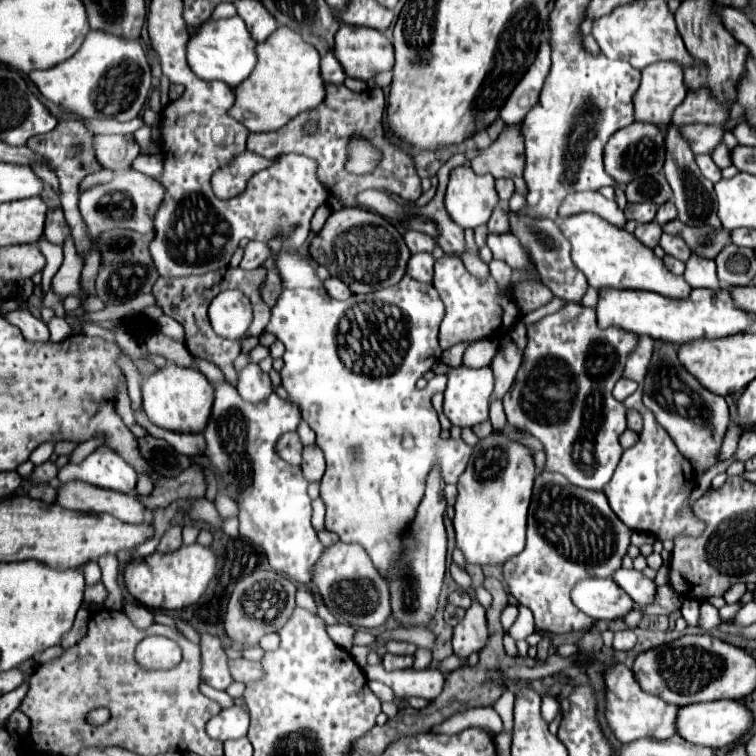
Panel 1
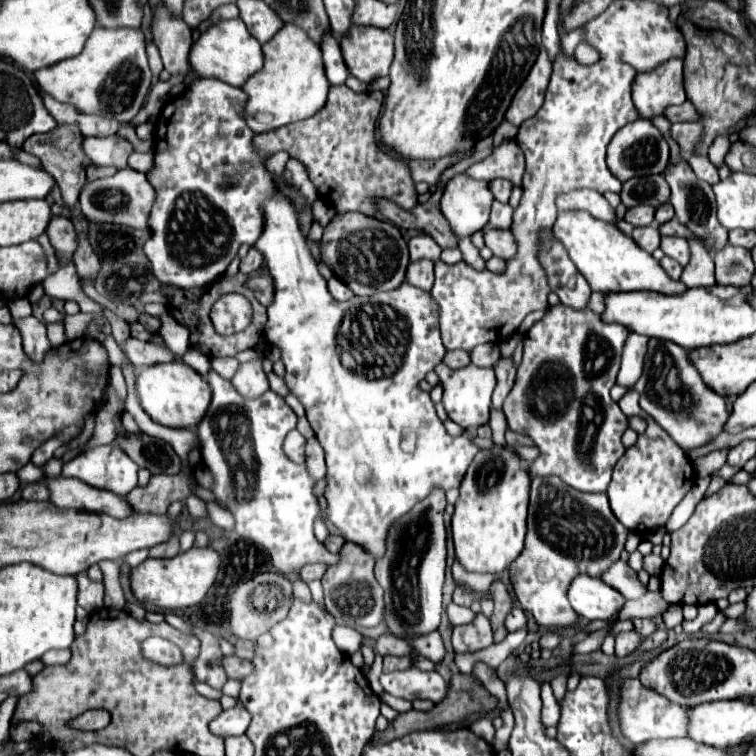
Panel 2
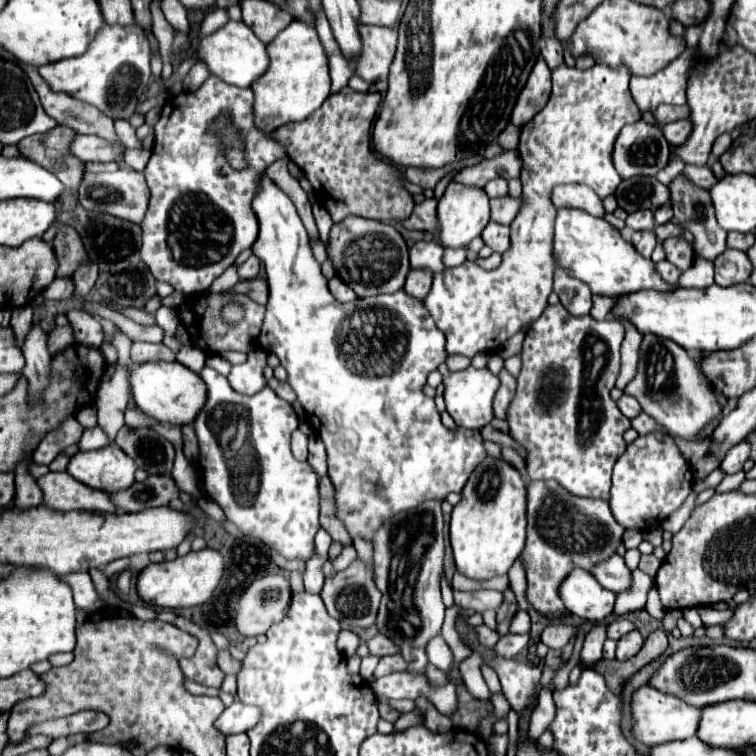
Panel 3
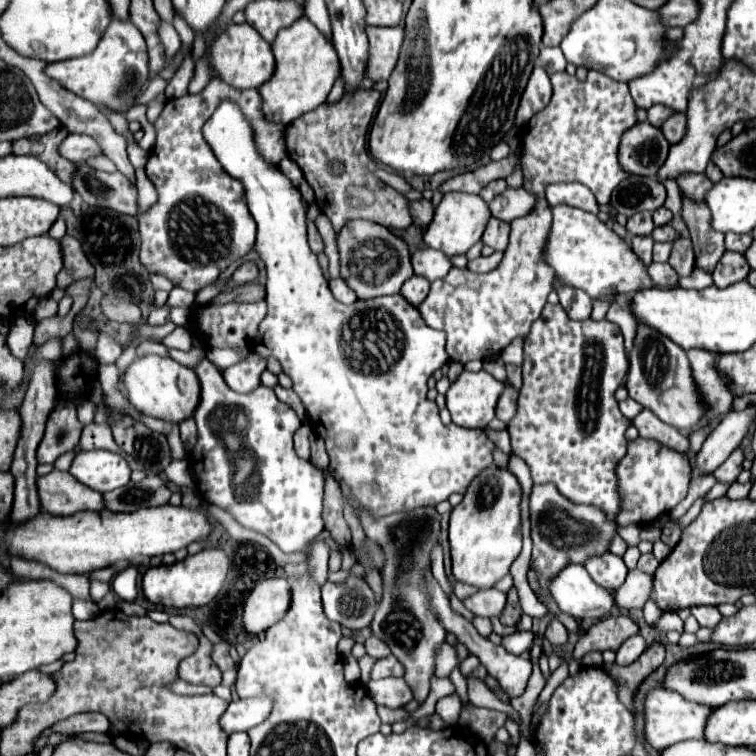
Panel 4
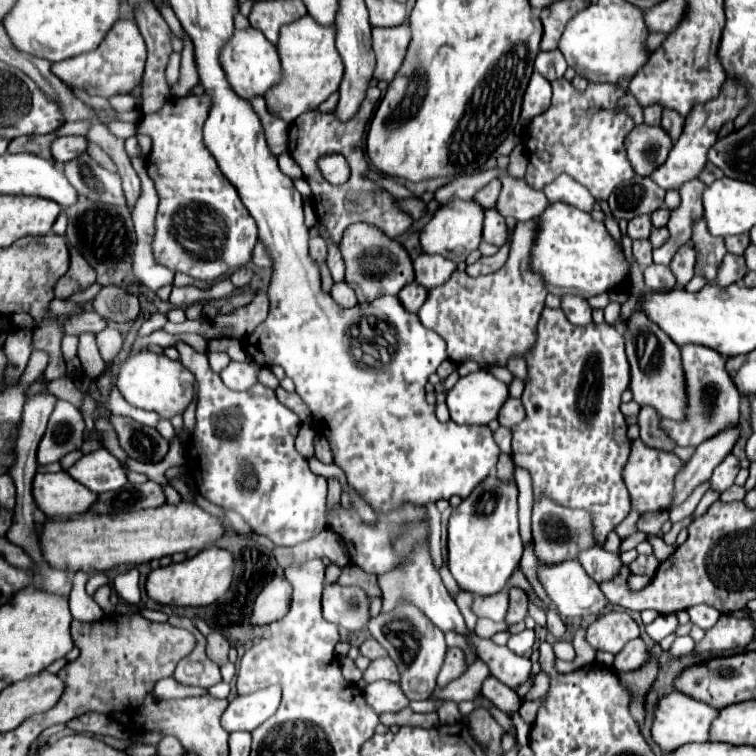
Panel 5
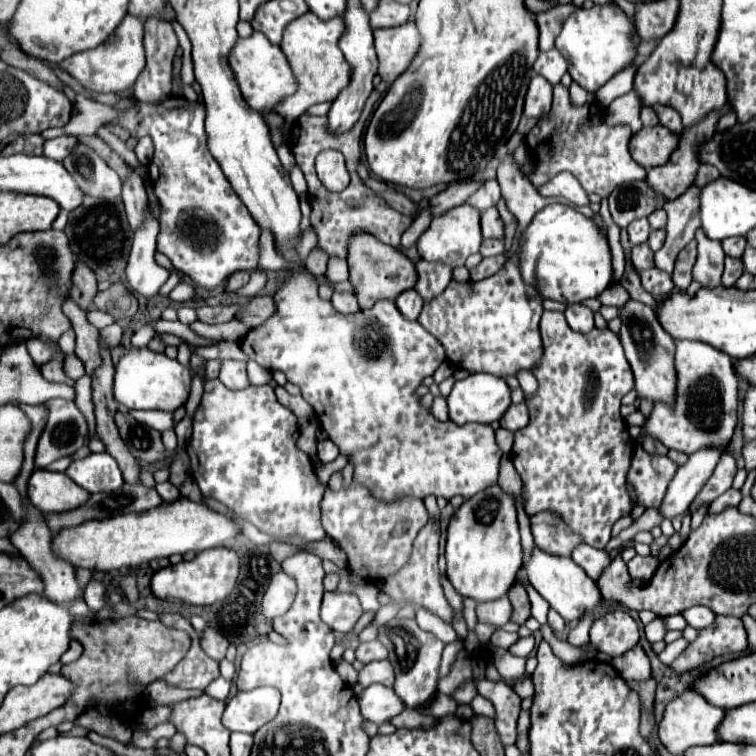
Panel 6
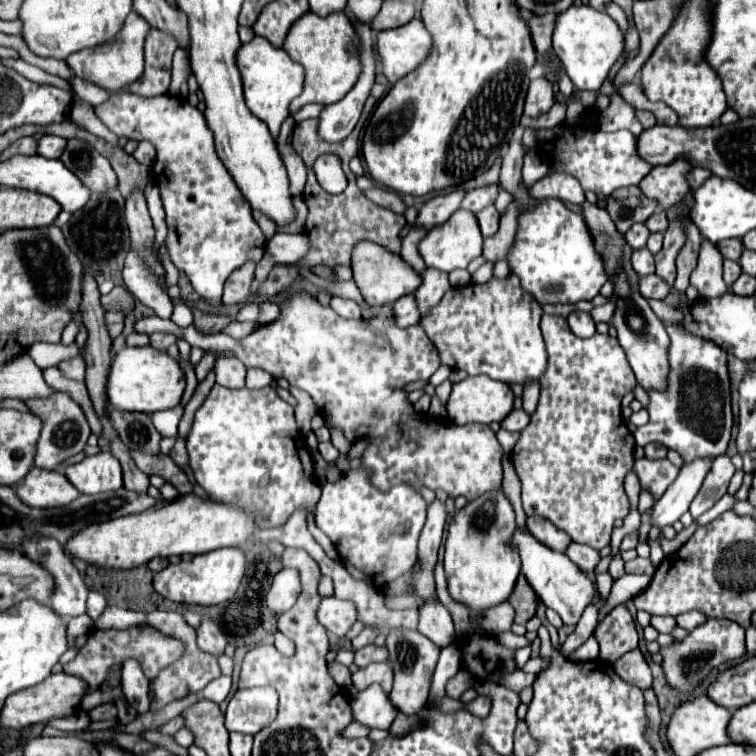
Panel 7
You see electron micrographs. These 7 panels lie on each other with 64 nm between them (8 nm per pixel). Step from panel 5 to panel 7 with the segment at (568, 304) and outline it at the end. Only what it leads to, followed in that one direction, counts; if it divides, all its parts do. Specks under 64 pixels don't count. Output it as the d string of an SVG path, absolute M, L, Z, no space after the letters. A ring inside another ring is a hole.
M572 312L568 316L568 326L578 338L592 338L592 334L596 334L596 324L588 312Z

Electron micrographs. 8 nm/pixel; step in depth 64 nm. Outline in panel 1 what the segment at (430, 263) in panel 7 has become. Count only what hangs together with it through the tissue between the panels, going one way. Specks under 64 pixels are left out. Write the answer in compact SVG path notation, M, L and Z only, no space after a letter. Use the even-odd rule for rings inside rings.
M458 166L450 174L444 206L448 216L462 228L478 228L488 222L498 202L494 178L490 174L476 176L470 166Z

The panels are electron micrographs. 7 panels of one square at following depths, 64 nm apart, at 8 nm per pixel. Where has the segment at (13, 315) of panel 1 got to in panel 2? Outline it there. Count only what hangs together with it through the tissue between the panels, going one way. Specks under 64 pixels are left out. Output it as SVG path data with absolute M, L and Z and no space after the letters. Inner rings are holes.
M28 316L20 322L16 322L18 330L22 332L22 346L24 346L24 352L28 354L28 358L36 364L40 364L44 360L44 356L48 354L48 350L52 348L50 346L50 340L46 336L46 326L36 320L34 316Z

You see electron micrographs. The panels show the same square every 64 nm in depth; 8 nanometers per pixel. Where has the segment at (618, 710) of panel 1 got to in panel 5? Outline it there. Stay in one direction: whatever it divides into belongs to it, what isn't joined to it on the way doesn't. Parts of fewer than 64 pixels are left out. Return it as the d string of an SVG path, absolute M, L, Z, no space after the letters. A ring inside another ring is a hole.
M672 692L670 696L664 696L656 708L656 718L652 724L652 738L658 742L662 752L674 752L684 744L690 742L708 742L710 740L710 726L716 720L718 710L684 694L684 692Z

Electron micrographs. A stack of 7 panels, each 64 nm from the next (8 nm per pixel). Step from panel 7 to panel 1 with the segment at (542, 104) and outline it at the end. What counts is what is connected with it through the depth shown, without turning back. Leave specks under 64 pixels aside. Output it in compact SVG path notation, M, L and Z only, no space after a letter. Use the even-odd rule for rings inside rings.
M544 40L540 44L536 62L528 68L528 72L518 82L516 90L510 94L508 102L500 110L500 118L506 124L510 126L520 124L524 120L524 114L528 114L532 106L536 106L536 102L540 100L540 90L544 86L544 78L548 76L548 70L550 70L550 44Z

